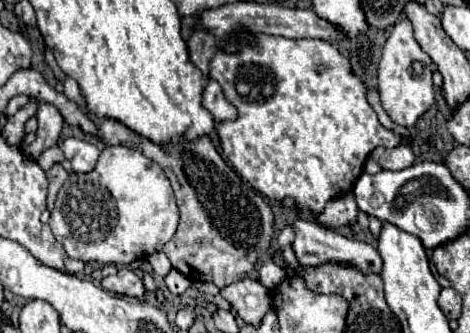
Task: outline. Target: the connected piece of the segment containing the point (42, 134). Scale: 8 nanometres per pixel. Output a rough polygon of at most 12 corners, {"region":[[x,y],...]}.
{"region":[[40,102],[36,140],[22,148],[36,160],[58,142],[62,124],[52,104]]}

